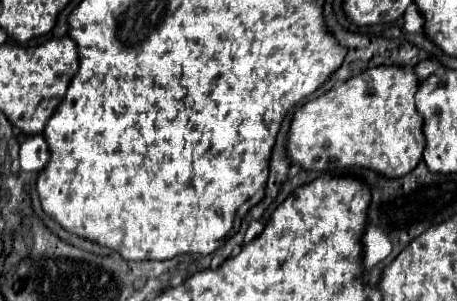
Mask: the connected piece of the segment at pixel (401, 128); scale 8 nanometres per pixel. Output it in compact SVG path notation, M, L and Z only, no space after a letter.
M412 67L368 69L332 89L304 107L290 123L286 157L304 171L334 171L342 167L364 167L384 177L404 177L422 159L422 117L414 107L418 79Z

